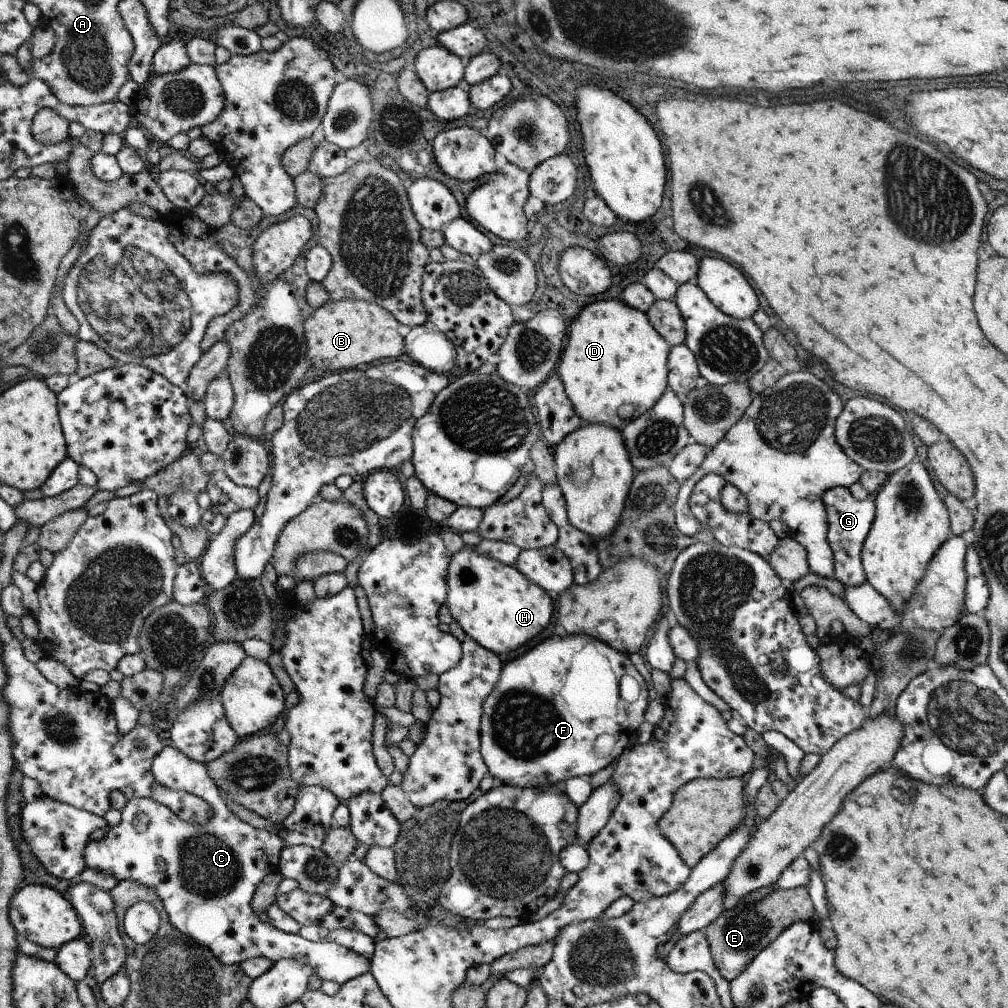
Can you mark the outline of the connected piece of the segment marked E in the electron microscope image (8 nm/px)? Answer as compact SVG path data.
M798 886L793 889L777 889L776 891L768 894L764 899L758 902L748 902L748 900L739 900L736 904L728 904L726 908L712 921L707 928L707 940L710 944L712 958L716 968L720 971L722 976L732 982L737 976L740 976L744 970L748 968L753 958L760 954L770 942L774 942L785 928L788 928L792 922L798 920L810 920L815 922L814 905L810 898L810 893L806 886Z

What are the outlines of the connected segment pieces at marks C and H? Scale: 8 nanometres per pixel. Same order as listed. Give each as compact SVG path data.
M166 746L155 757L151 766L156 782L168 790L186 791L206 800L212 810L212 818L206 824L184 822L179 815L154 798L134 797L128 799L121 810L121 822L110 827L101 840L92 841L86 848L84 868L102 870L104 874L114 876L118 882L132 880L156 890L163 899L164 908L171 923L193 941L200 942L212 950L212 954L226 965L238 964L254 957L266 957L273 963L284 958L296 958L304 964L310 964L320 979L346 984L353 978L370 973L371 962L368 958L356 954L354 950L336 944L335 942L315 943L302 938L298 933L280 932L269 922L262 922L252 910L252 898L256 888L262 884L264 877L278 870L282 861L283 838L278 833L268 829L258 829L240 820L226 804L225 796L211 777L205 763L188 758L179 748Z
M463 545L456 553L452 554L448 570L446 570L446 586L448 594L445 605L450 611L452 620L460 624L466 636L473 638L486 650L494 654L510 654L530 640L534 640L552 620L554 614L554 602L550 595L540 586L529 581L515 566L502 564L494 558L488 558L488 554L478 554L474 546Z

